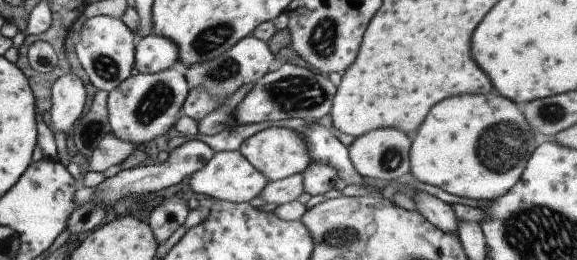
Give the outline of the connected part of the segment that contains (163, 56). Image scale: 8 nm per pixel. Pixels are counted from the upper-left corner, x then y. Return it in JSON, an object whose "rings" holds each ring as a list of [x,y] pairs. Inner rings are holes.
{"rings":[[[150,33],[134,47],[134,66],[139,73],[156,74],[177,62],[177,48],[167,37]]]}

